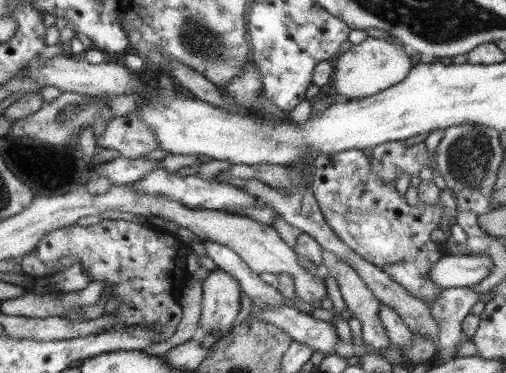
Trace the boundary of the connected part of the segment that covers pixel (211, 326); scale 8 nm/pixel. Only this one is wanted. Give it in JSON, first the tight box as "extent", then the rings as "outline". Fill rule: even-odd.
{"extent":[198,269,242,337],"outline":[[[214,269],[208,273],[208,277],[202,281],[202,315],[198,321],[198,337],[216,333],[216,331],[232,331],[234,323],[240,321],[240,309],[242,309],[242,289],[240,283],[226,271]]]}

